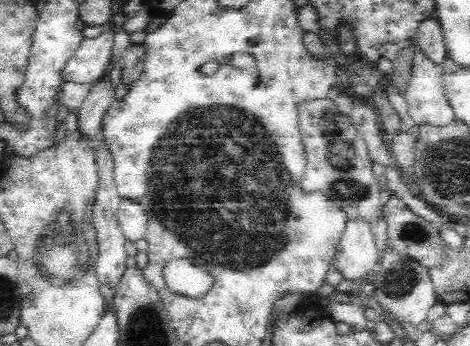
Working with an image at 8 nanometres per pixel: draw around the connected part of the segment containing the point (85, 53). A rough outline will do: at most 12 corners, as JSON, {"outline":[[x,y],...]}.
{"outline":[[115,32],[83,38],[63,82],[95,84],[113,66]]}

